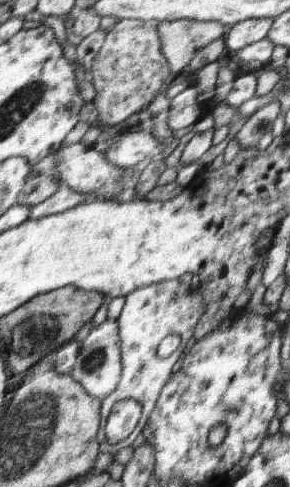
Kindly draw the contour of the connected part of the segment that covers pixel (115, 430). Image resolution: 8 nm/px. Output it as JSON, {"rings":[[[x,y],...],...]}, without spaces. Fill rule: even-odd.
{"rings":[[[121,400],[113,406],[110,412],[106,426],[105,434],[109,444],[117,444],[125,437],[128,437],[136,427],[142,406],[137,400]]]}

